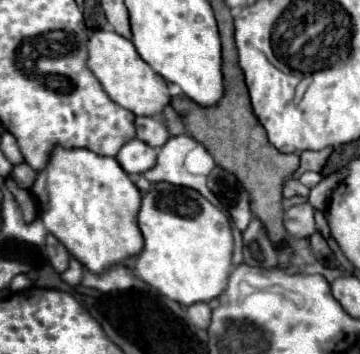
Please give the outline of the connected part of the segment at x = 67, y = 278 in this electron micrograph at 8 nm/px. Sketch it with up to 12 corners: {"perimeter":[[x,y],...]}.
{"perimeter":[[70,260],[62,280],[70,286],[78,286],[82,280],[82,264]]}

